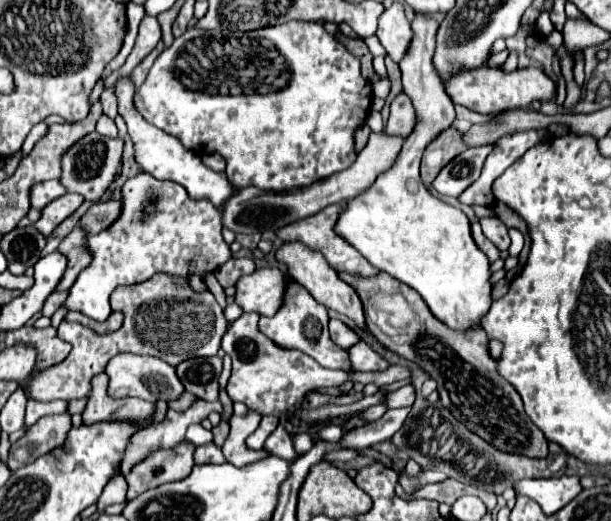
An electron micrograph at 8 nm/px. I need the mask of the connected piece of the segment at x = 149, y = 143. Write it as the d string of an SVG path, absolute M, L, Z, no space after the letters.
M123 76L117 80L117 100L119 100L119 114L125 118L127 126L129 126L129 136L133 138L135 144L135 160L141 164L141 168L149 174L153 174L159 180L173 180L177 184L181 184L189 196L193 200L209 200L217 210L223 210L225 202L233 196L235 188L231 186L229 178L225 172L215 172L209 166L205 166L201 162L201 158L191 152L185 150L185 146L181 146L181 142L173 136L169 136L167 132L147 124L135 110L133 106L133 82L131 76Z

